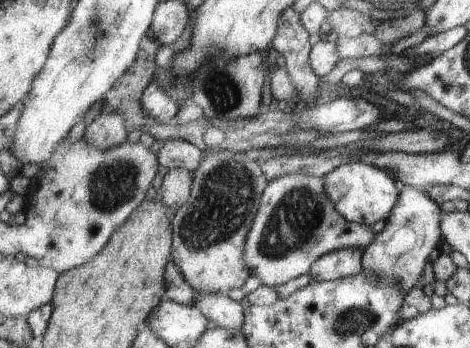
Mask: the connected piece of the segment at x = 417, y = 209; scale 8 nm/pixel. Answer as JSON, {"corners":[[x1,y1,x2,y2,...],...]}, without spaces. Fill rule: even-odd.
{"corners":[[404,186,399,195,397,206,390,212,384,229,374,238,373,245,363,253,363,269,366,274,374,274,380,278,394,278,404,292,413,290,430,255,440,245,442,239,441,207,431,198,429,190,421,190,414,186]]}

